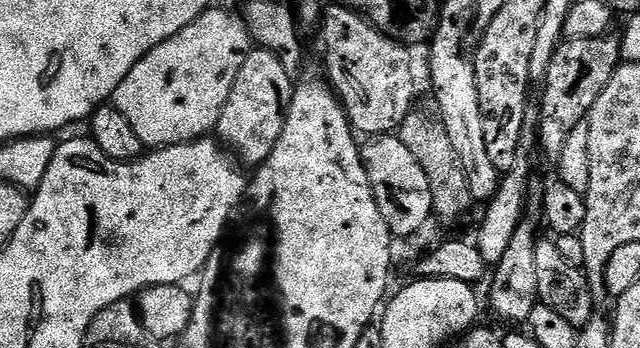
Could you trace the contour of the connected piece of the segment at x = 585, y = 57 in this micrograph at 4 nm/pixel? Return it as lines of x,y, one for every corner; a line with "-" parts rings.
615,35
599,36
598,38
586,38
585,40
564,40
560,44
550,62
549,72
544,76
542,87
544,92
540,96
541,102
541,120
539,126
539,151
544,151
546,159
556,162
560,159
563,146
570,136
574,126
586,119
588,111
598,102
598,94
606,90
610,78
615,74
616,69
620,67
620,41

